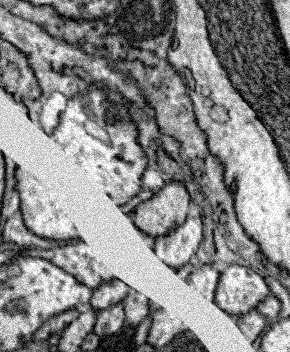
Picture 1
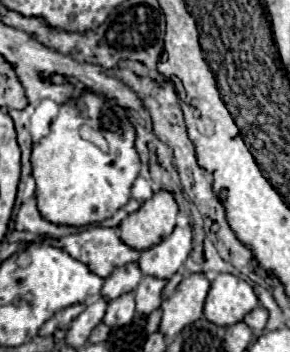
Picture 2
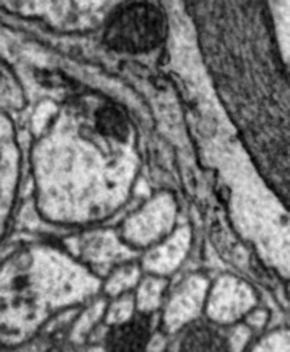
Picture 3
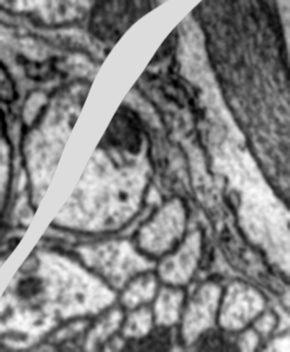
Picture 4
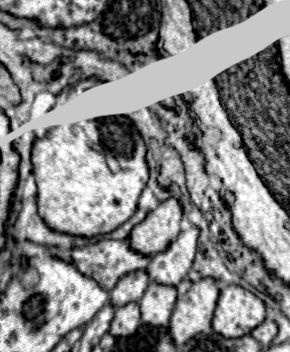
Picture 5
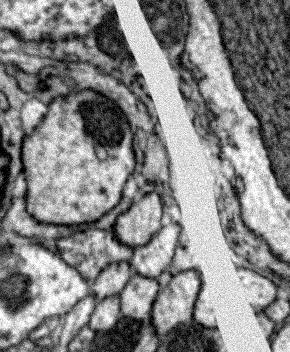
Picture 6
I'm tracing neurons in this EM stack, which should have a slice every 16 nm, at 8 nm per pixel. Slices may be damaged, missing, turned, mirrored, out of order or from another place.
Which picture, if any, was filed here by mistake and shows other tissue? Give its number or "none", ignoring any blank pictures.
none

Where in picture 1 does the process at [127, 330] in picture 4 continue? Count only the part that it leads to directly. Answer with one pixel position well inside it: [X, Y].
[110, 322]

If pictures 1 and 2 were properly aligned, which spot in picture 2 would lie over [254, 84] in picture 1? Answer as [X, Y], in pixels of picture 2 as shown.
[242, 96]

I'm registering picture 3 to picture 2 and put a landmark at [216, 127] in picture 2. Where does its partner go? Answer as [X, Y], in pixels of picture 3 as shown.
[216, 127]

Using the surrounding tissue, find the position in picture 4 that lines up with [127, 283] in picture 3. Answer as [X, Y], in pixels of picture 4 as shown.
[144, 297]

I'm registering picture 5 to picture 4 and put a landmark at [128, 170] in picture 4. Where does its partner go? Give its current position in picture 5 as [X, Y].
[123, 176]

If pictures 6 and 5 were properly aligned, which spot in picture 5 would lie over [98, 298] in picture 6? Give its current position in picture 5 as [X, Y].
[118, 305]

